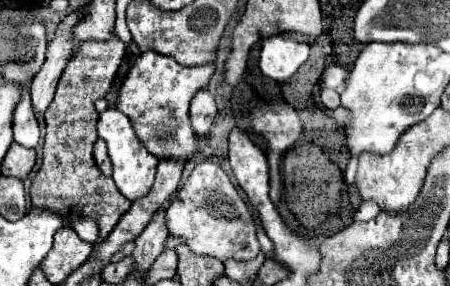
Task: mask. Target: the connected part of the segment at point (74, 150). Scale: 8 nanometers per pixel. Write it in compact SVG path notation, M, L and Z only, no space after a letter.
M114 36L110 42L84 42L80 50L70 58L58 82L56 96L44 116L44 162L30 186L30 200L34 208L46 208L66 222L92 218L100 228L100 236L94 242L94 248L108 238L120 216L130 206L130 202L116 190L114 180L98 170L92 156L94 142L98 140L98 112L94 108L94 102L98 98L104 98L110 90L124 54L124 42Z

